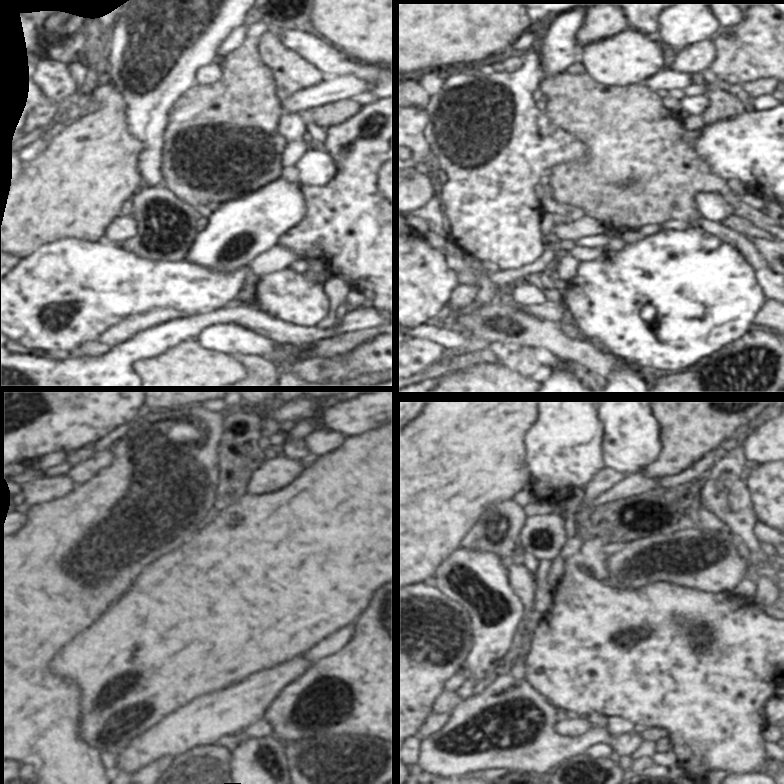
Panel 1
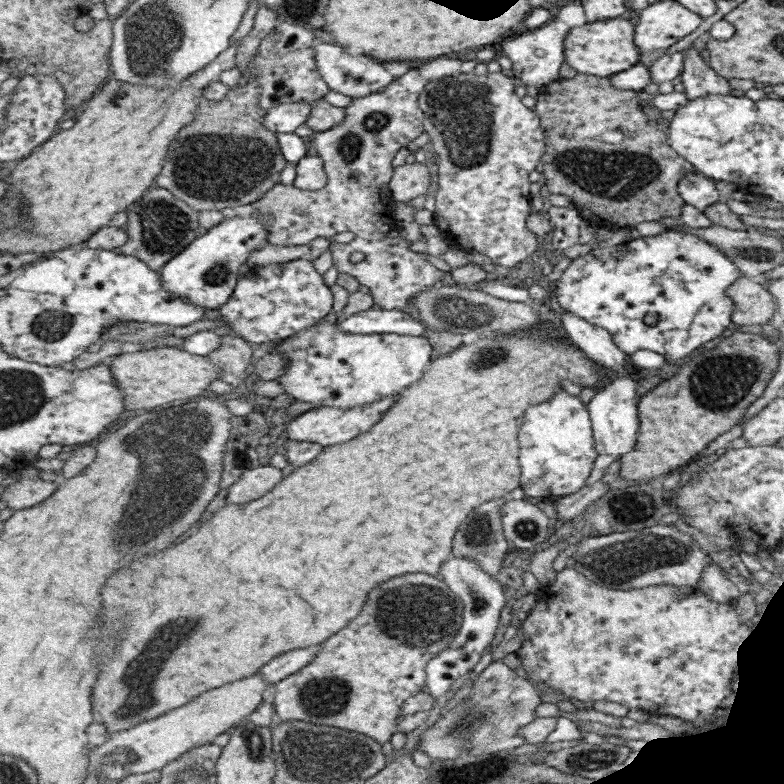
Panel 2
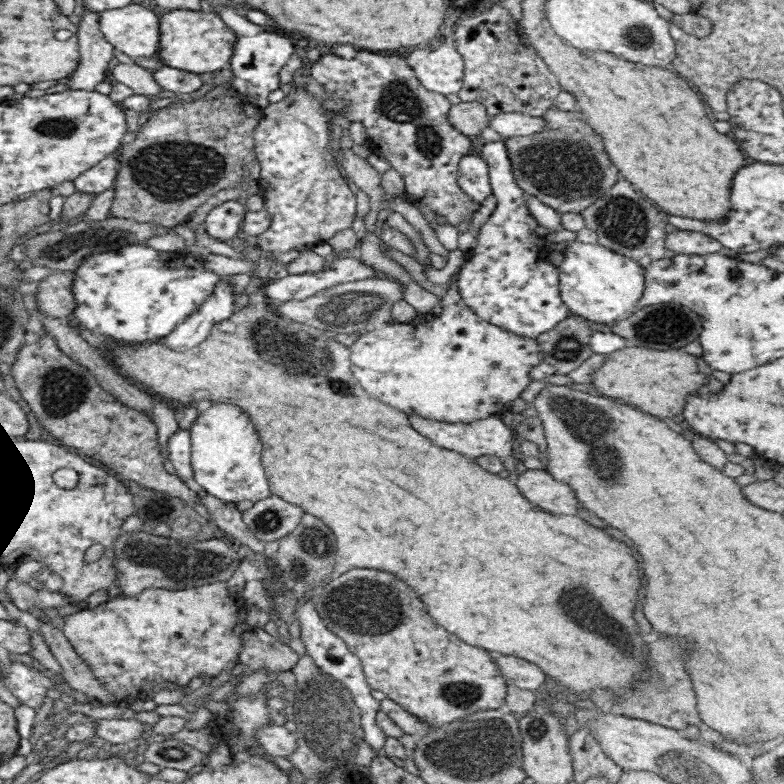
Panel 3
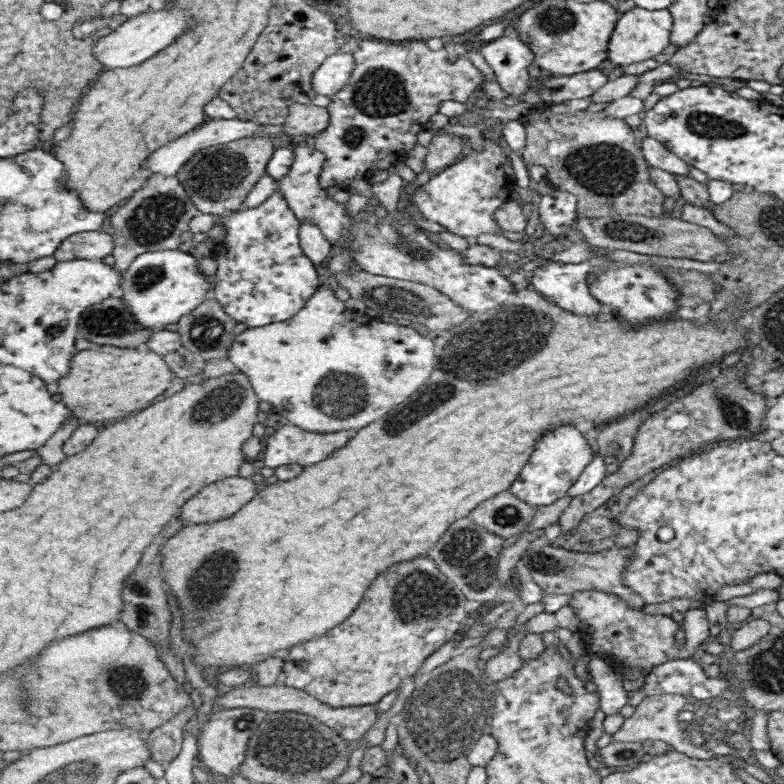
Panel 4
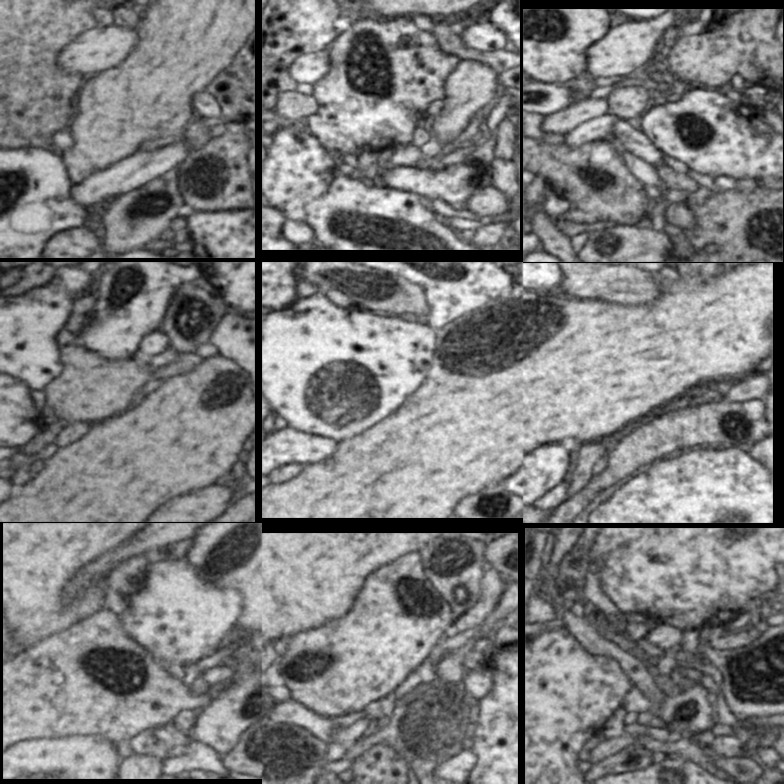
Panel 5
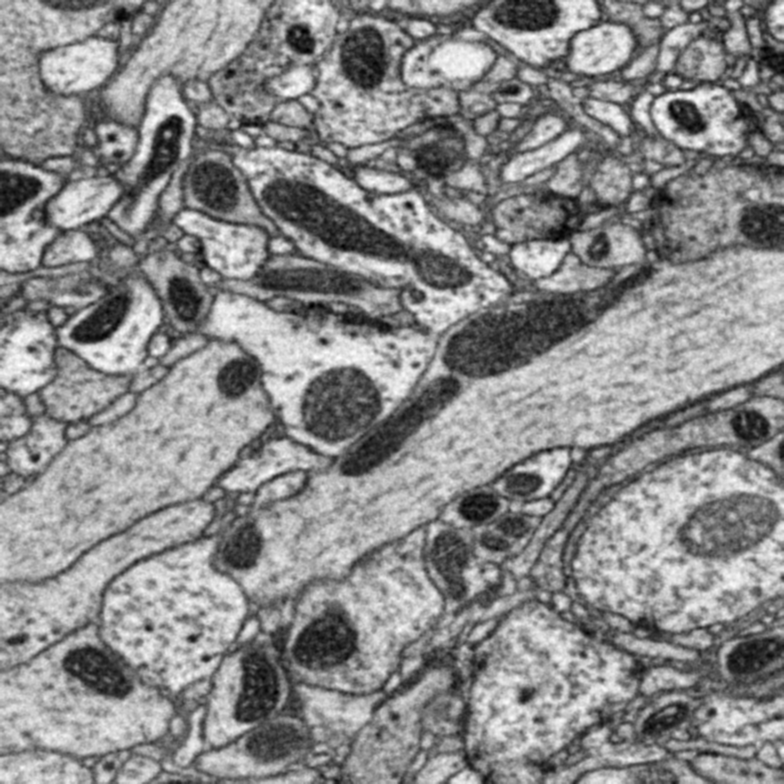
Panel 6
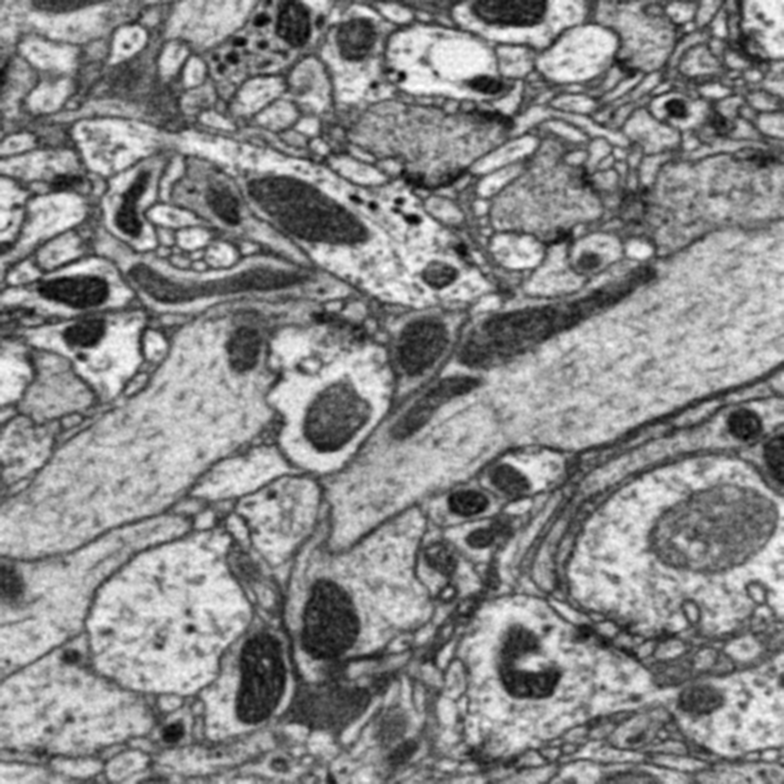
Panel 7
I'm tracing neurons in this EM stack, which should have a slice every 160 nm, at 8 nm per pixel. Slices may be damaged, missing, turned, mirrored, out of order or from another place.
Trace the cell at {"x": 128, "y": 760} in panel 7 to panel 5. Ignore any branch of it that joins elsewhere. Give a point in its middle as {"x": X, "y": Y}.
{"x": 138, "y": 770}

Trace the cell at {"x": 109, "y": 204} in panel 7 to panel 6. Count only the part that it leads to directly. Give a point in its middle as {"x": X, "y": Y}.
{"x": 167, "y": 132}

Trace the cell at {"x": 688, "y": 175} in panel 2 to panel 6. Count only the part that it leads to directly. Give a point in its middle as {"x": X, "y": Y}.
{"x": 615, "y": 116}

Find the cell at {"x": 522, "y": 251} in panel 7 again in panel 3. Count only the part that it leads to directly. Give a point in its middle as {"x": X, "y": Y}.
{"x": 219, "y": 305}

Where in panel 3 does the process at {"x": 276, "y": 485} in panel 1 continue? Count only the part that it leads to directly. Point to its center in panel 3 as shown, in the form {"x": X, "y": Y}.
{"x": 552, "y": 497}

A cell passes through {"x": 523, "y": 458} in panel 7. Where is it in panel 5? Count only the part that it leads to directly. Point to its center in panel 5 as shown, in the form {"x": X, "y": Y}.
{"x": 544, "y": 470}

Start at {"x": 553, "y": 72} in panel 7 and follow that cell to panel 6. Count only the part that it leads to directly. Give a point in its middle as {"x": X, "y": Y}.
{"x": 608, "y": 46}

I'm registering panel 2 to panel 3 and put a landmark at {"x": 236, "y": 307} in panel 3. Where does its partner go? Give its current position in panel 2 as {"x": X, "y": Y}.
{"x": 547, "y": 307}

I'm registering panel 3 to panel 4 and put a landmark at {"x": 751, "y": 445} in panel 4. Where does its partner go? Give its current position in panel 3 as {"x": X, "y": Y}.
{"x": 32, "y": 445}

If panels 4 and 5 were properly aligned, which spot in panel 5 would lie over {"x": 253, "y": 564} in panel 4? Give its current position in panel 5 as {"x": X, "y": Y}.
{"x": 256, "y": 558}

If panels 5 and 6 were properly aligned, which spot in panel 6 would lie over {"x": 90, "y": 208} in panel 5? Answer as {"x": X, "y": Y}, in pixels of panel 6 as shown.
{"x": 97, "y": 212}

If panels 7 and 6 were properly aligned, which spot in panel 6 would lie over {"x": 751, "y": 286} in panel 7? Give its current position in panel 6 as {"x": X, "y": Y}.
{"x": 751, "y": 286}

